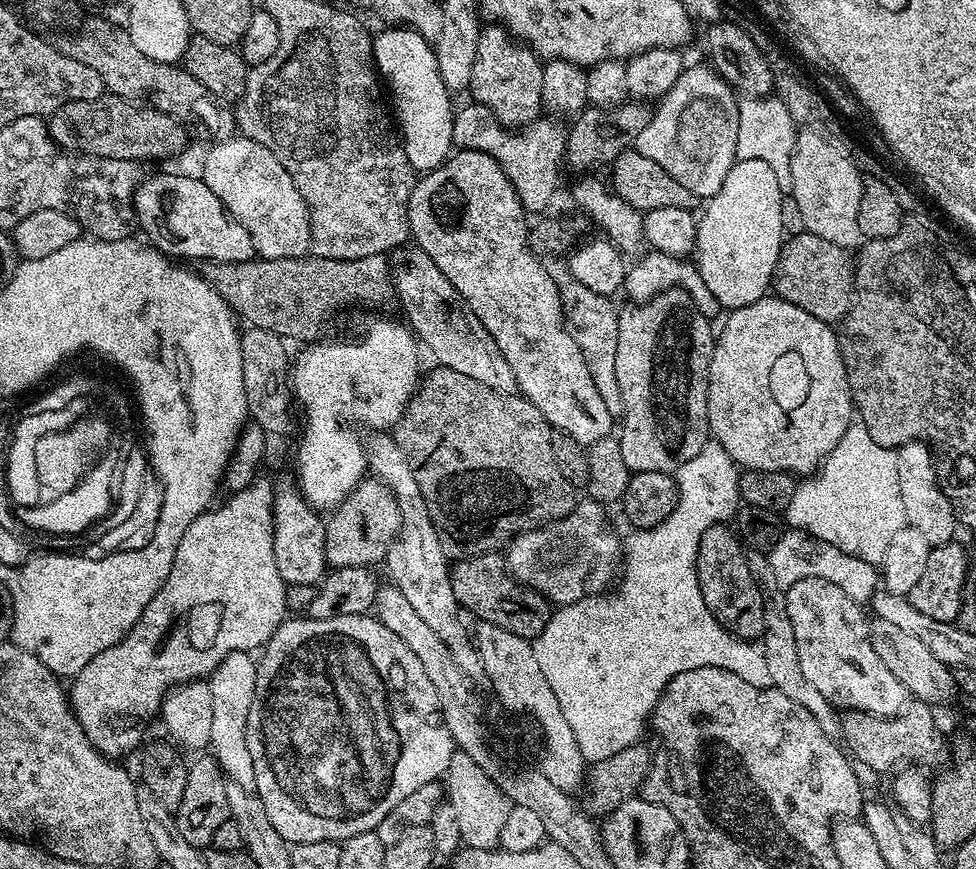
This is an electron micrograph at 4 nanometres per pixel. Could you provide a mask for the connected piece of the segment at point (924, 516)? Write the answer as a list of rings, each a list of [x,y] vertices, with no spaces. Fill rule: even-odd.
[[[923,442],[901,444],[896,452],[898,462],[898,490],[902,494],[902,510],[907,523],[917,528],[925,535],[926,542],[931,546],[953,543],[952,536],[958,529],[958,521],[954,515],[952,503],[940,489],[936,477],[936,465],[932,459],[932,452]]]

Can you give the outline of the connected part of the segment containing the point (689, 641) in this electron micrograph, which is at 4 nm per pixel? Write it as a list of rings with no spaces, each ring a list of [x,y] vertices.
[[[709,442],[702,446],[702,450],[698,450],[698,454],[694,454],[694,458],[690,458],[690,462],[677,467],[674,479],[676,482],[676,505],[674,510],[666,519],[658,522],[658,526],[633,531],[631,533],[633,536],[626,540],[626,543],[623,545],[624,577],[621,578],[616,592],[608,592],[605,596],[584,596],[581,600],[573,599],[571,601],[573,604],[569,608],[560,608],[557,612],[555,609],[549,615],[548,625],[544,627],[542,634],[538,634],[536,639],[531,641],[534,658],[538,658],[538,667],[542,669],[542,674],[546,674],[546,682],[550,682],[550,690],[554,690],[554,698],[558,698],[558,706],[562,706],[562,714],[566,716],[566,722],[569,723],[570,730],[574,732],[578,750],[582,750],[585,761],[588,762],[605,760],[637,743],[643,737],[640,735],[643,734],[644,728],[646,732],[646,725],[649,723],[652,711],[656,708],[657,701],[660,700],[660,692],[658,690],[663,690],[672,679],[678,674],[682,674],[682,670],[694,670],[698,666],[718,666],[719,668],[730,670],[742,678],[746,678],[746,682],[750,682],[750,686],[766,688],[772,683],[763,643],[741,640],[740,637],[733,636],[732,633],[726,631],[716,621],[714,614],[708,609],[706,602],[702,598],[702,590],[698,582],[698,574],[696,573],[696,555],[698,554],[700,536],[706,534],[706,530],[711,528],[713,524],[721,523],[725,519],[723,516],[728,516],[728,518],[735,517],[736,509],[742,503],[740,499],[740,472],[738,471],[738,465],[735,460],[730,458],[730,454],[726,454],[726,450],[721,444]]]

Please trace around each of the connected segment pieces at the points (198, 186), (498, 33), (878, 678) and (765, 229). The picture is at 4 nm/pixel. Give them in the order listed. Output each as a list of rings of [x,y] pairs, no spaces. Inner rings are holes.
[[[152,176],[142,181],[140,189],[134,192],[134,220],[138,228],[140,224],[141,230],[148,235],[147,243],[169,258],[179,258],[184,262],[221,260],[241,264],[254,256],[251,234],[228,213],[218,194],[214,194],[214,190],[210,190],[210,186],[197,177],[195,180],[192,176]]]
[[[488,26],[481,31],[467,87],[472,90],[471,99],[489,108],[499,124],[509,130],[519,130],[541,115],[543,77],[540,57],[513,43],[503,27]]]
[[[808,577],[786,589],[786,614],[794,626],[794,642],[798,646],[798,662],[806,682],[818,689],[818,694],[832,703],[833,709],[869,712],[871,716],[899,716],[909,699],[907,690],[890,674],[890,669],[878,658],[870,639],[870,620],[862,604],[845,590],[825,578]]]
[[[737,159],[726,176],[722,190],[705,203],[704,214],[697,223],[695,251],[707,293],[717,299],[723,309],[741,308],[767,295],[780,248],[786,238],[782,220],[783,197],[778,176],[770,164],[758,159]]]

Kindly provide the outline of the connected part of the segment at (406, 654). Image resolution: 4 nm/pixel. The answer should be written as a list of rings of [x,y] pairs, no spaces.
[[[363,612],[325,620],[288,618],[278,626],[258,656],[254,702],[250,702],[250,714],[246,718],[246,746],[254,761],[254,791],[262,806],[266,806],[266,814],[274,830],[278,830],[278,834],[282,834],[289,845],[323,840],[339,842],[354,834],[375,830],[378,822],[382,822],[382,818],[386,818],[386,814],[390,814],[390,810],[394,810],[402,798],[414,794],[414,790],[422,786],[437,783],[450,766],[452,753],[457,750],[450,730],[444,725],[434,682],[426,678],[426,670],[422,670],[418,654],[414,654],[414,650],[410,650],[410,646],[406,646],[406,642],[402,642],[402,638],[398,638],[398,634],[394,634],[394,630],[387,628],[379,618]]]

